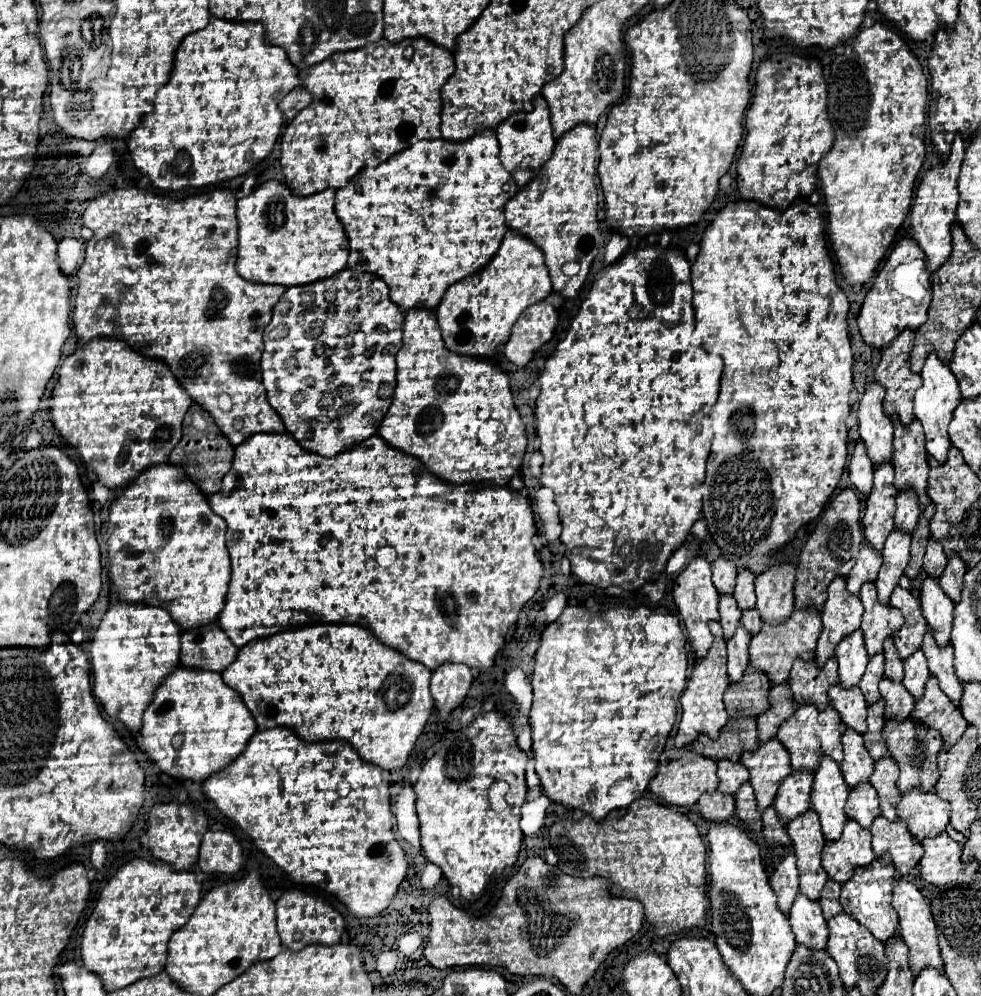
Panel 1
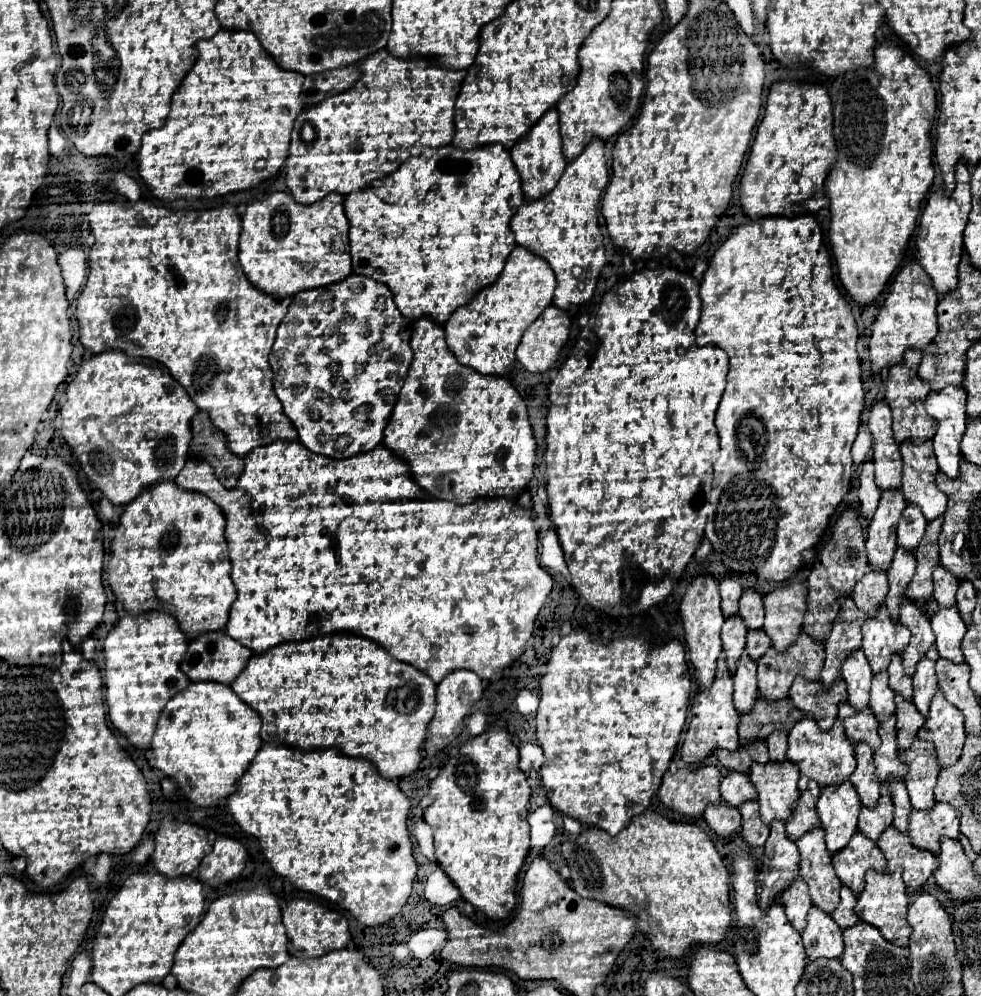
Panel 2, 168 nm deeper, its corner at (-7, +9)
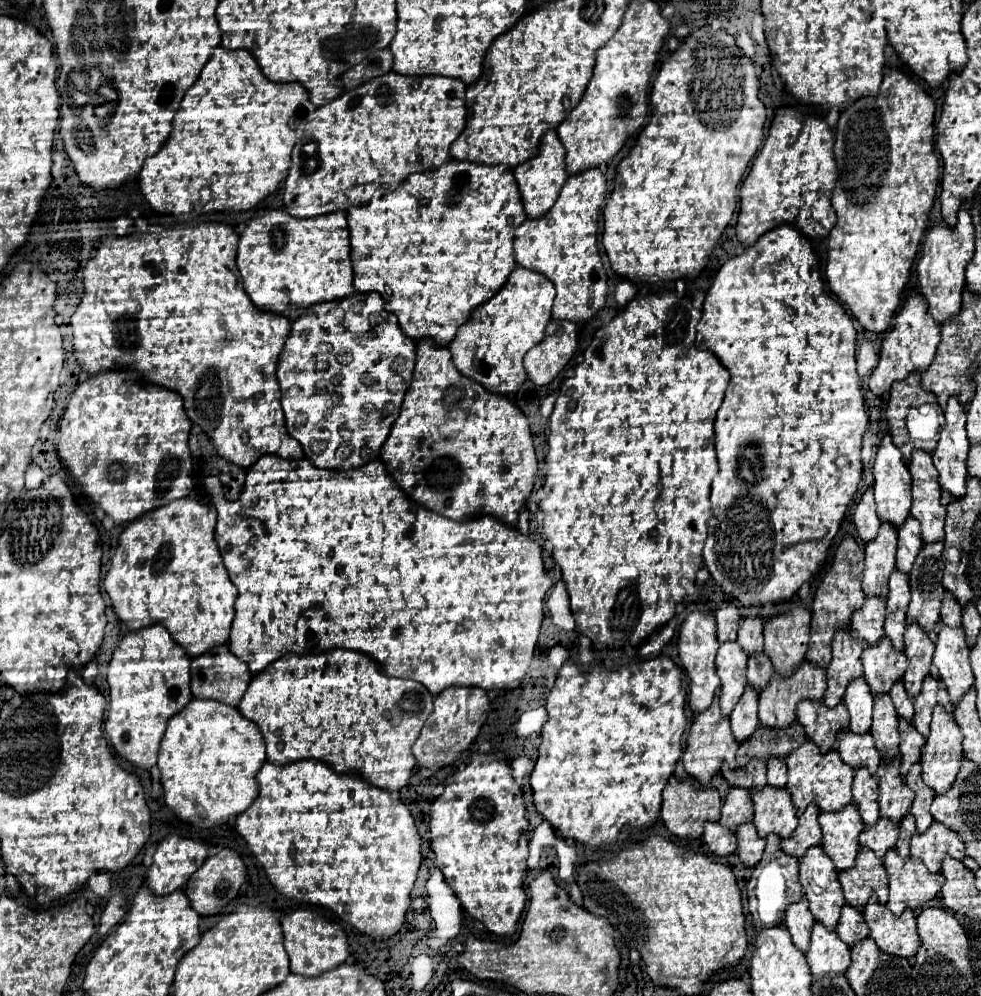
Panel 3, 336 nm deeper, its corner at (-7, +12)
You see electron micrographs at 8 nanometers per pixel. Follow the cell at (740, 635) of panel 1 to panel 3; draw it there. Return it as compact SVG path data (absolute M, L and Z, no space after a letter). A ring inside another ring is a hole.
M746 687L740 703L732 711L730 727L738 743L742 743L744 739L750 739L758 729L758 695L752 687Z

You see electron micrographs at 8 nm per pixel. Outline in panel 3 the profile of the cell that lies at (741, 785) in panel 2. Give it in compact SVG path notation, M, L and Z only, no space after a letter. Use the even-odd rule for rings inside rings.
M730 789L726 795L726 801L722 805L722 817L720 823L728 827L730 831L736 831L738 825L752 821L752 799L748 791Z

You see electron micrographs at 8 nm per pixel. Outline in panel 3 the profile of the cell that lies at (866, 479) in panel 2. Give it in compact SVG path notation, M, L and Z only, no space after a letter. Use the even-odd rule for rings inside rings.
M868 489L860 503L856 505L854 511L854 525L858 529L858 537L862 543L870 543L876 535L878 535L878 527L880 527L880 519L876 515L876 503L874 503L874 495L872 489Z

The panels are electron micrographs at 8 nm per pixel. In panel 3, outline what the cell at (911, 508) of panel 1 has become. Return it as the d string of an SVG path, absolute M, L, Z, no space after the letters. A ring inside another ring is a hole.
M908 519L900 529L898 529L898 553L896 553L896 567L902 573L908 573L912 569L912 563L922 549L922 539L920 539L920 523L916 519Z

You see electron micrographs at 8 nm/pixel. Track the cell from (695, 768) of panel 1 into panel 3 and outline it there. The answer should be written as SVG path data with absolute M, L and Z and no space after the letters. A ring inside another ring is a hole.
M668 781L662 797L664 797L662 821L664 821L666 829L678 839L698 839L698 837L702 837L706 821L718 821L720 819L722 801L720 801L720 795L716 789L694 787L686 781Z

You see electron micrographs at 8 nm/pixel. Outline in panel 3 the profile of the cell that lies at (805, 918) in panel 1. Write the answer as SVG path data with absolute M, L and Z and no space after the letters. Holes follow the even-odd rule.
M814 923L806 961L814 979L844 975L850 967L850 947L836 935L836 931L828 931L820 923Z

